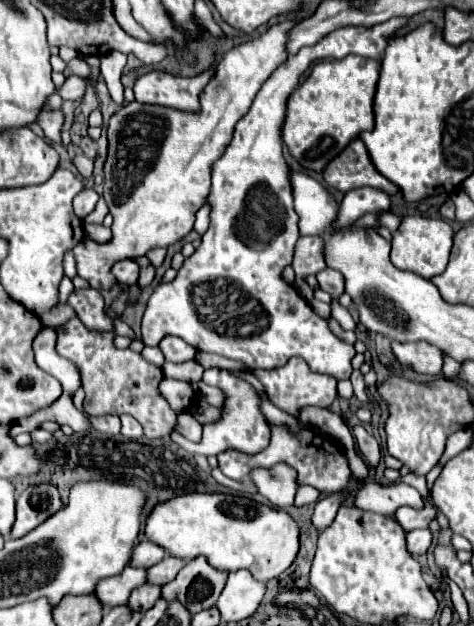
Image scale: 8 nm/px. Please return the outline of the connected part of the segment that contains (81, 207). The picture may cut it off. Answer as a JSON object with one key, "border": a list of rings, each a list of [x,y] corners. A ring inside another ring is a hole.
{"border":[[[84,188],[84,190],[78,192],[76,198],[74,198],[74,212],[76,212],[80,218],[86,218],[86,216],[94,210],[96,202],[98,202],[98,194],[96,194],[96,190],[92,190],[92,188]]]}

